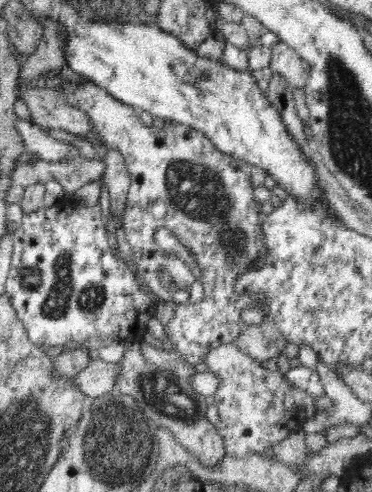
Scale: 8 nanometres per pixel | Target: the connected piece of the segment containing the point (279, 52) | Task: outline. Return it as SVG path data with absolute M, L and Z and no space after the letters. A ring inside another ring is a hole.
M282 42L273 44L271 51L268 71L284 75L293 88L299 87L304 90L309 74L304 69L305 64L300 55Z

